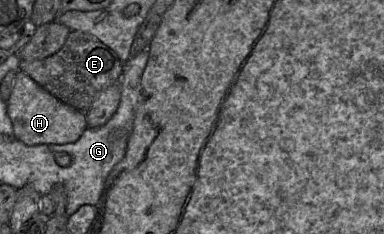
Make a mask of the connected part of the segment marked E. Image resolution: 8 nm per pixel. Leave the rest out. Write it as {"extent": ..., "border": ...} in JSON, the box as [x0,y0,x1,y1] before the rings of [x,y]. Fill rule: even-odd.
{"extent":[19,31,123,113],"border":[[[71,31],[59,51],[40,60],[20,60],[19,70],[62,103],[86,113],[99,92],[119,83],[123,63],[112,49],[95,36]]]}

